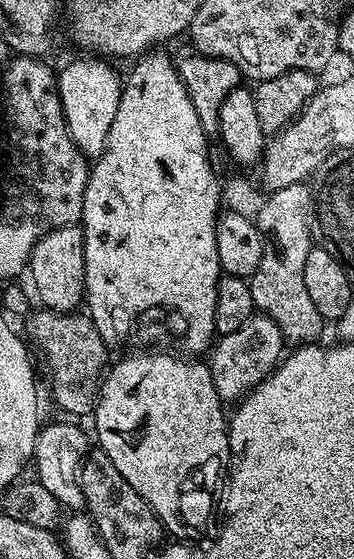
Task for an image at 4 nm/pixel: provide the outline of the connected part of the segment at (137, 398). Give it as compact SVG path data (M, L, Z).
M133 351L130 357L125 357L122 361L114 360L108 366L107 372L101 379L101 388L97 395L97 403L91 414L93 425L97 428L97 437L95 433L96 444L107 455L107 459L111 459L111 463L115 463L116 469L119 470L119 475L123 475L123 479L127 479L127 483L131 483L131 487L135 487L135 491L139 491L139 495L143 495L143 499L153 508L155 515L161 521L162 526L166 530L169 529L177 537L197 537L206 532L209 520L213 517L213 505L209 501L201 501L197 505L197 501L191 494L196 491L197 485L189 476L196 469L201 469L216 453L222 455L229 452L229 430L227 428L227 409L223 404L221 397L215 391L215 383L211 379L211 371L208 364L201 359L190 359L185 355L173 353L153 353L157 351Z

